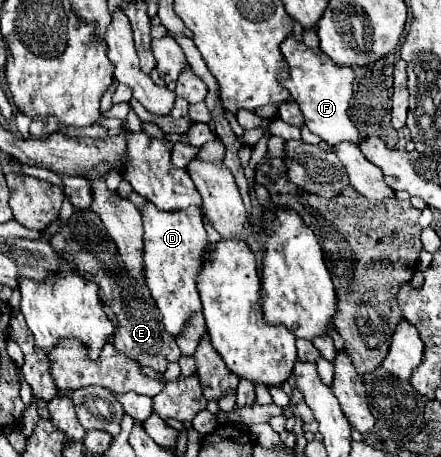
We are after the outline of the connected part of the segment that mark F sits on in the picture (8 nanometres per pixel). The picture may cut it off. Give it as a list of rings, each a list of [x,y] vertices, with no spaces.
[[[288,37],[282,43],[282,53],[290,67],[286,89],[300,105],[306,127],[330,147],[336,147],[342,141],[350,141],[354,145],[364,143],[364,137],[358,133],[356,125],[348,117],[350,99],[354,95],[354,71],[350,67],[334,67],[334,63],[330,63],[330,59],[320,49],[308,49],[304,43],[296,43],[294,37]]]

